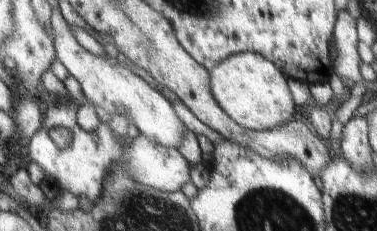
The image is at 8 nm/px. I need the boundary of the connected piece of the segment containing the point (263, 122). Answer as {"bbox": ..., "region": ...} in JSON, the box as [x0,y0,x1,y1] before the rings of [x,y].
{"bbox":[211,53,294,131],"region":[[[260,53],[232,55],[211,72],[212,92],[220,106],[242,126],[255,131],[270,131],[282,126],[294,116],[294,102],[286,86],[284,71]]]}

